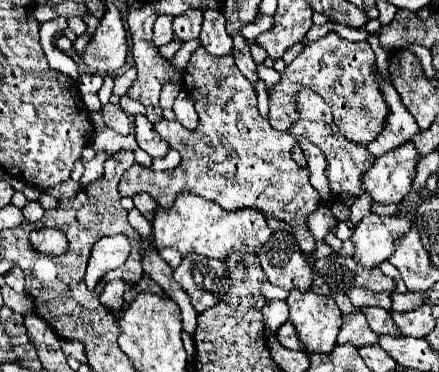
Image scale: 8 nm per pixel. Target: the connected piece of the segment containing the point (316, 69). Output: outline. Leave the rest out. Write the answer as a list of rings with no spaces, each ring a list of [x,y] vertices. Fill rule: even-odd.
[[[333,31],[317,41],[307,43],[301,55],[285,67],[279,83],[269,91],[269,125],[279,131],[287,131],[299,119],[297,93],[301,89],[309,89],[309,85],[325,85],[327,93],[337,93],[325,95],[325,101],[333,111],[335,125],[339,127],[339,131],[349,141],[367,145],[371,139],[377,137],[377,133],[381,131],[381,123],[387,115],[387,103],[377,91],[377,83],[373,83],[373,73],[369,71],[369,67],[373,67],[373,57],[375,55],[367,41],[353,43],[341,39]],[[379,111],[383,111],[383,115]]]

